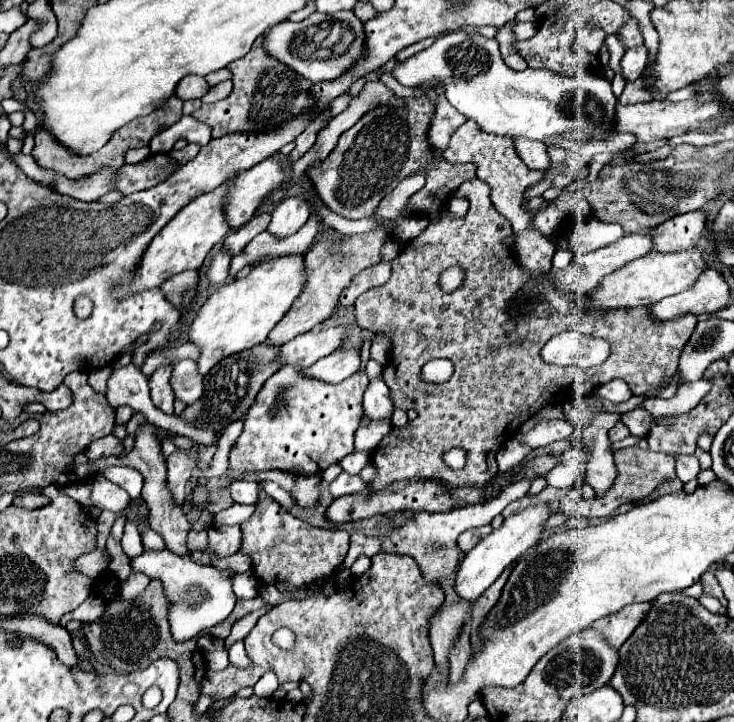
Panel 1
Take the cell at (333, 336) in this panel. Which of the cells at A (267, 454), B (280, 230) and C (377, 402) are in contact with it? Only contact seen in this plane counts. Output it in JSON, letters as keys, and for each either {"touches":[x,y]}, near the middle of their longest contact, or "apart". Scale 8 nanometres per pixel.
{"A":{"touches":[294,367]},"B":"apart","C":"apart"}

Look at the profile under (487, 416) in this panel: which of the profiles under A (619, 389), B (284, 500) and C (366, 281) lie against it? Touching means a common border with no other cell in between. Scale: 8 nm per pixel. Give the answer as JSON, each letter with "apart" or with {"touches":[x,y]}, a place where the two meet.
{"A":{"touches":[621,380]},"B":"apart","C":{"touches":[377,285]}}

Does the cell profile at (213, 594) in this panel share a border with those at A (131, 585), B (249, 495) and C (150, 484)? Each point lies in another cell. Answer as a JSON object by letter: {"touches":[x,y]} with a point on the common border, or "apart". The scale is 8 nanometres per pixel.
{"A":{"touches":[142,573]},"B":"apart","C":{"touches":[177,553]}}

